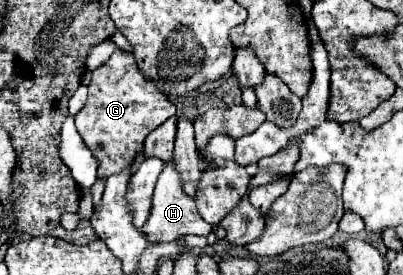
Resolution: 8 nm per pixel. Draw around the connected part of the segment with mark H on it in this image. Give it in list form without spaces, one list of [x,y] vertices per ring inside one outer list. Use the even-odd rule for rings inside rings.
[[[168,160],[164,164],[164,170],[162,170],[162,174],[158,178],[158,184],[156,184],[156,190],[154,190],[154,198],[152,198],[152,212],[150,212],[148,222],[142,226],[142,232],[154,244],[172,242],[174,238],[178,238],[182,234],[208,236],[212,232],[212,224],[206,224],[206,220],[202,220],[202,216],[198,216],[196,202],[184,192],[182,180],[180,180],[180,172],[176,170],[176,162],[174,160]]]

